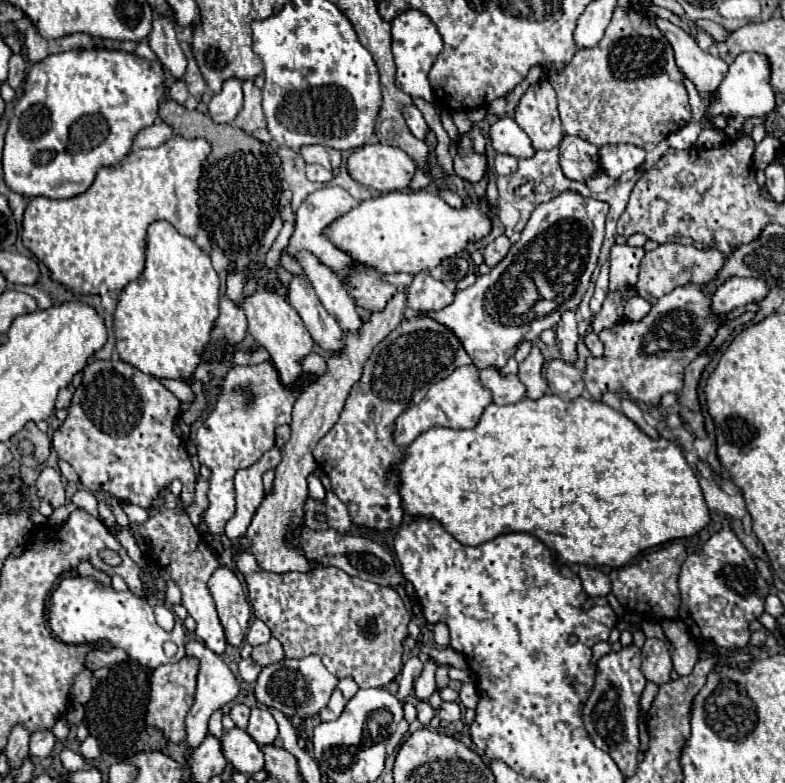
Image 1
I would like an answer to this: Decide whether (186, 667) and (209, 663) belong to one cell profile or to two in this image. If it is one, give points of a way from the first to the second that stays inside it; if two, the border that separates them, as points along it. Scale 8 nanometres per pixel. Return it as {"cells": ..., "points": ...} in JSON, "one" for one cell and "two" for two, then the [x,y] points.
{"cells":"two","points":[[185,742],[185,718],[195,699],[197,672],[199,672],[200,668],[200,660],[198,658],[186,655]]}

